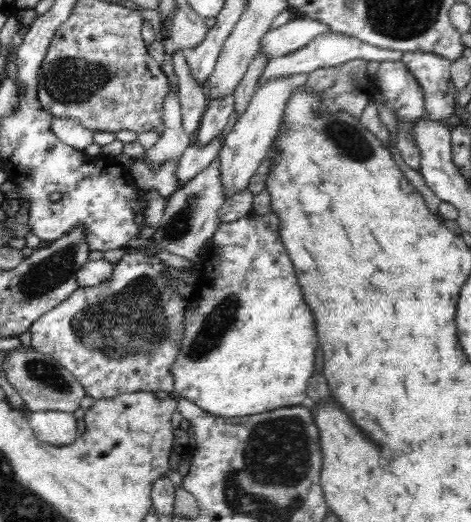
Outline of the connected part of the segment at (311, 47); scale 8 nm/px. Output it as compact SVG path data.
M324 32L316 36L309 44L302 46L294 53L269 59L264 72L259 76L257 87L269 82L269 80L281 80L289 78L293 74L311 73L319 68L333 67L349 62L353 59L363 59L364 61L374 60L374 62L383 62L383 60L399 61L402 58L401 51L385 50L379 47L371 46L355 37L347 36L345 33Z

